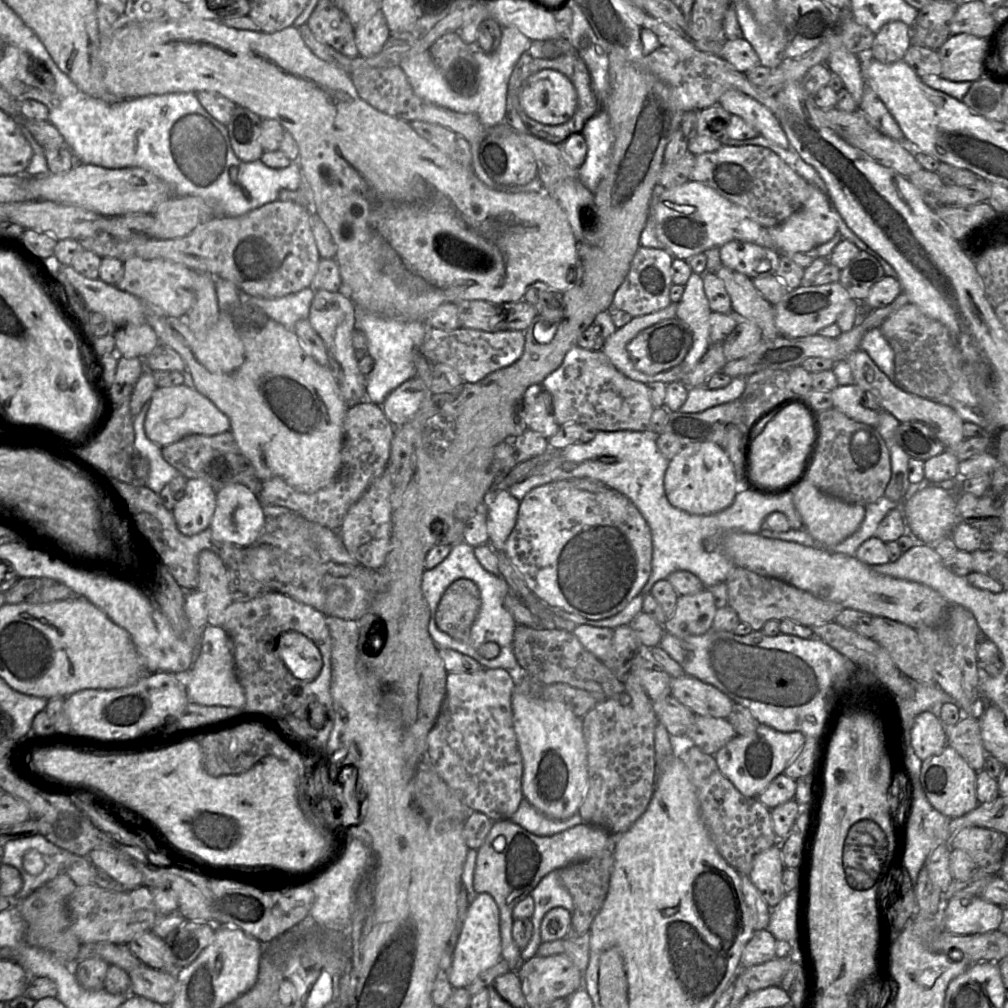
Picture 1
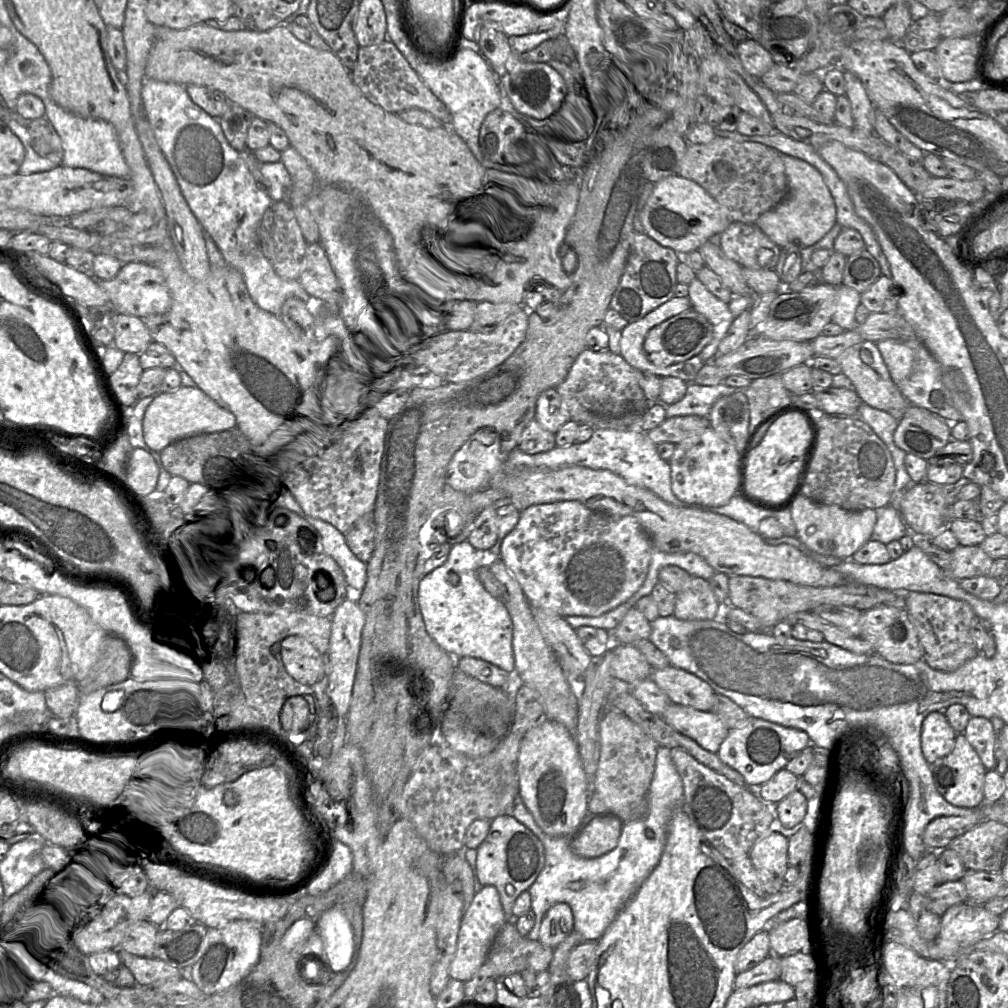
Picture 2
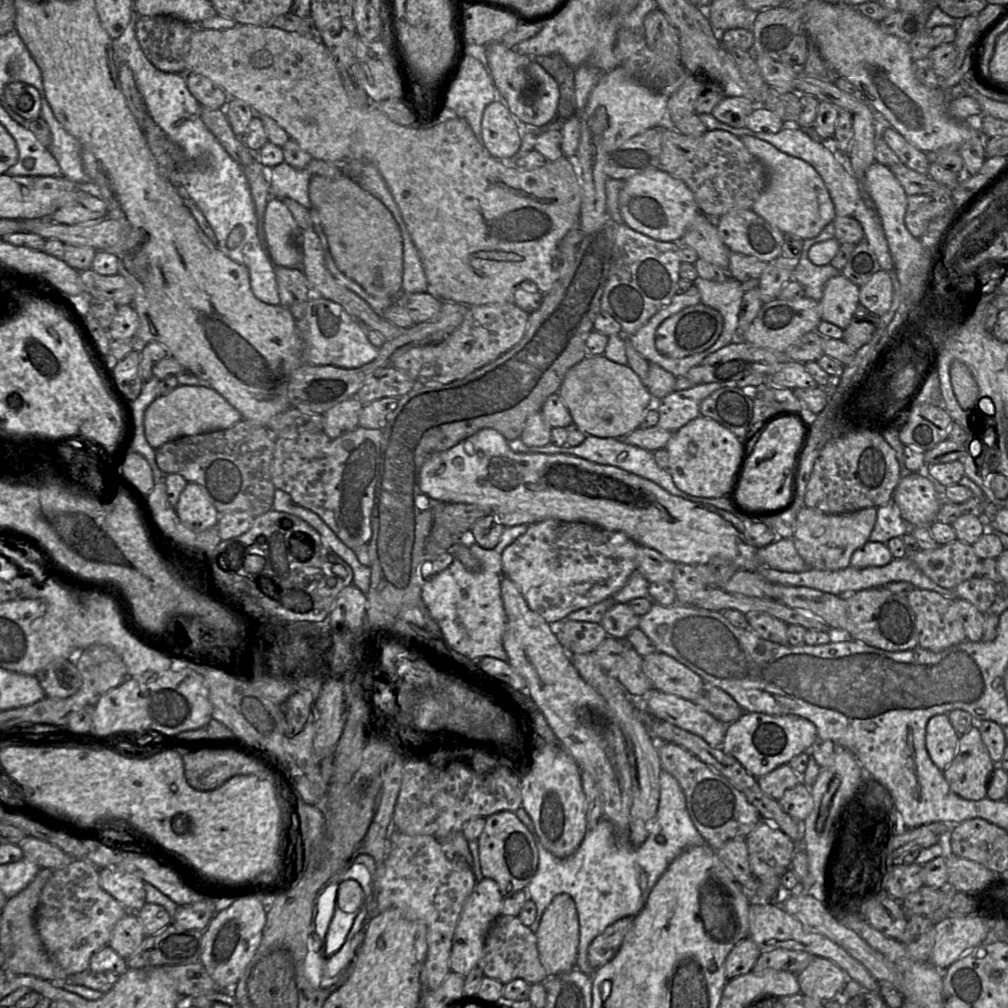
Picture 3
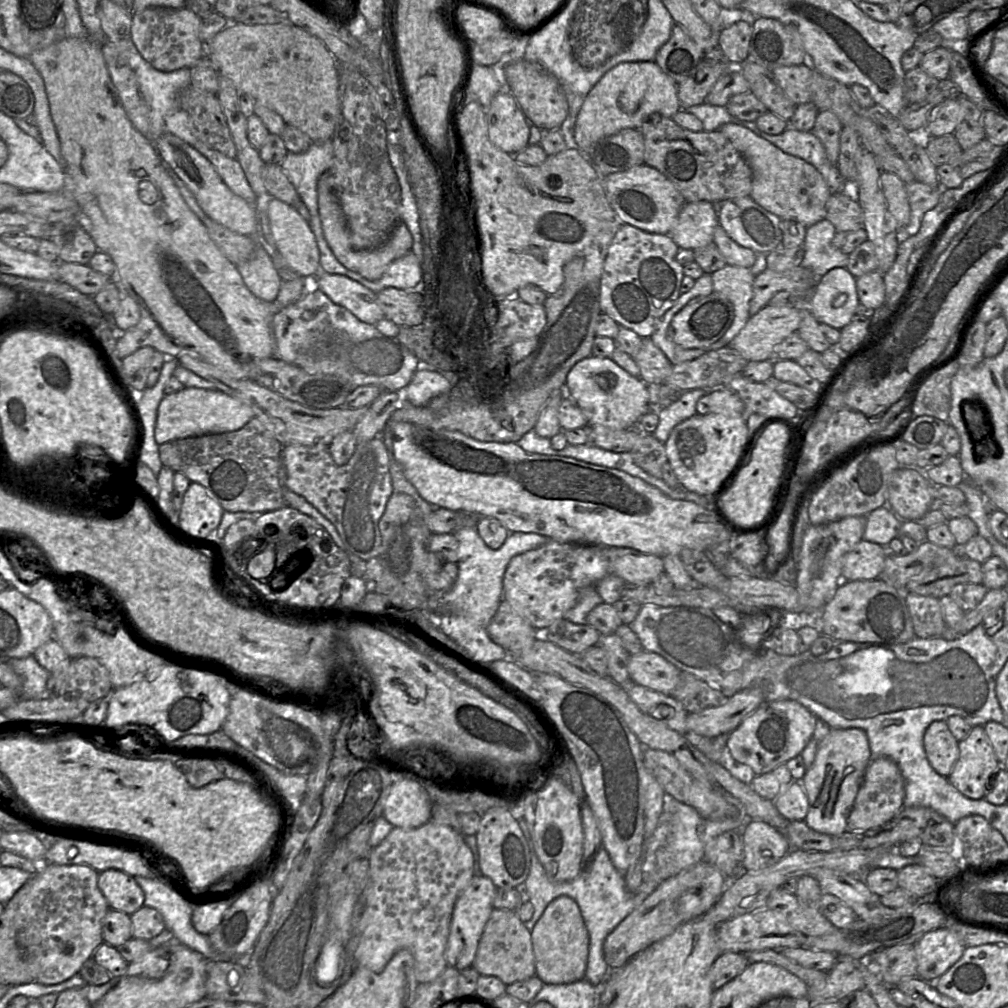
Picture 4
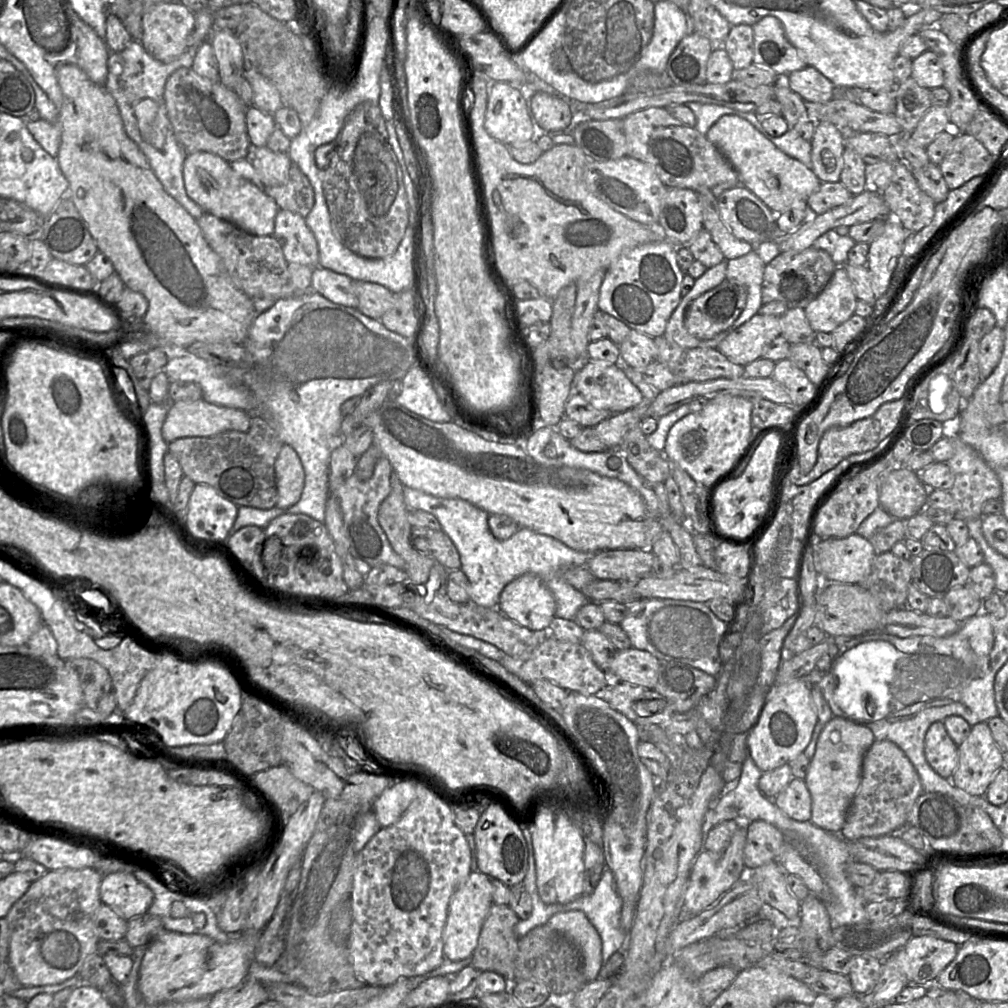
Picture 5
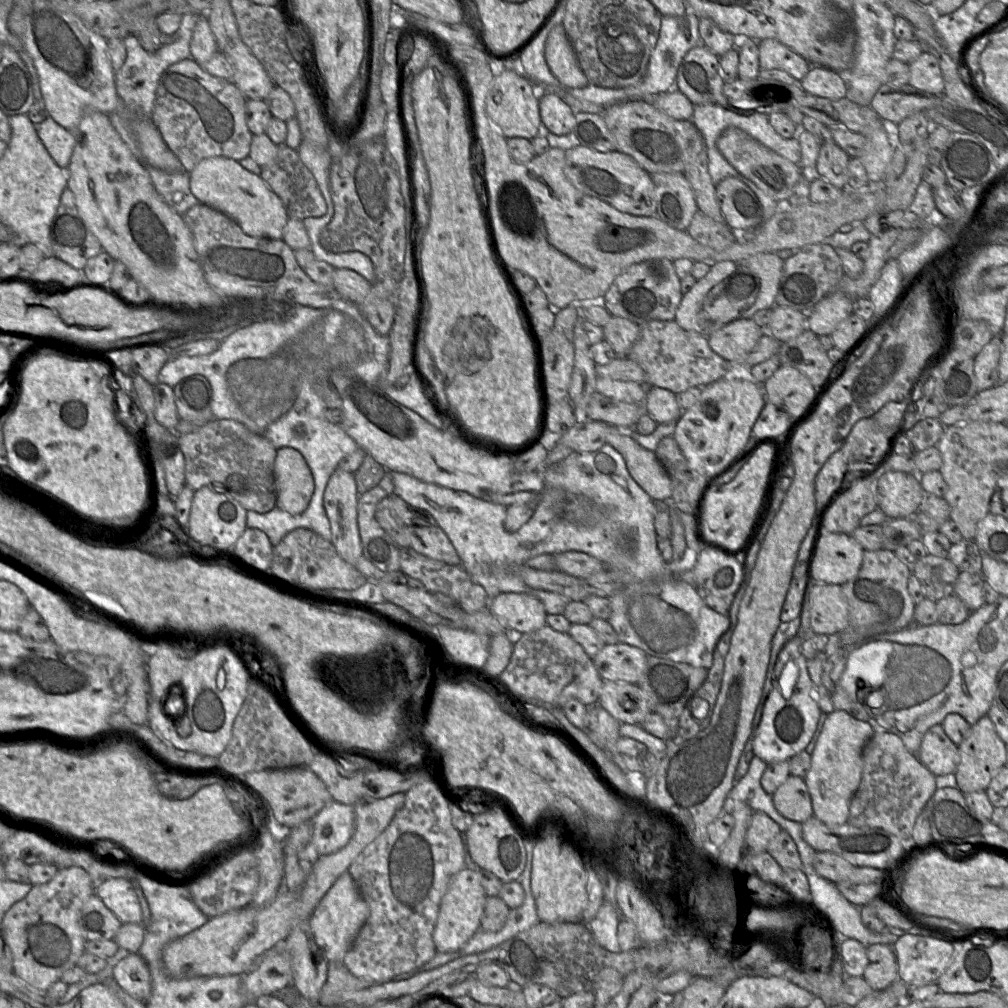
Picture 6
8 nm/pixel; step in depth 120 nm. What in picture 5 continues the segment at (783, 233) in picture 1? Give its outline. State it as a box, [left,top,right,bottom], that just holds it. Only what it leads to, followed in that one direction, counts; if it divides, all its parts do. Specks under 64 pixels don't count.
[706,115,821,213]

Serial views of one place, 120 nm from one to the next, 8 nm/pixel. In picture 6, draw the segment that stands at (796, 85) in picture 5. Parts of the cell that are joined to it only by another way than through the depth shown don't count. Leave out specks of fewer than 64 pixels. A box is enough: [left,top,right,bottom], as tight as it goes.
[800,66,848,100]

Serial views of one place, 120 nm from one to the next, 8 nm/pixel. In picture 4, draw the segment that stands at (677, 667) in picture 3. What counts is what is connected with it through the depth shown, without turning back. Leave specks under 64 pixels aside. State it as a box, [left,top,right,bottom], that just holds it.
[628,650,681,696]

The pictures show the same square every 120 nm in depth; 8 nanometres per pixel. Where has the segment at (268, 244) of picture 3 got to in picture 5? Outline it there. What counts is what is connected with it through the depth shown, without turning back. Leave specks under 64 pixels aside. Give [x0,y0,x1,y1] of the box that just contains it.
[272,209,318,266]

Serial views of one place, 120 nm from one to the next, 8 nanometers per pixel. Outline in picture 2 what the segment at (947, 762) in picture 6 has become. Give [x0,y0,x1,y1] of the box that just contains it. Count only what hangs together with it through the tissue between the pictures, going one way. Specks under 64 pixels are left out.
[921,712,957,764]

